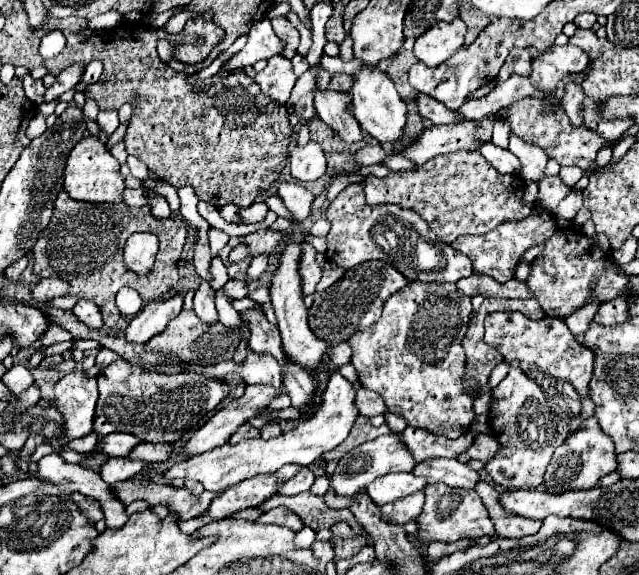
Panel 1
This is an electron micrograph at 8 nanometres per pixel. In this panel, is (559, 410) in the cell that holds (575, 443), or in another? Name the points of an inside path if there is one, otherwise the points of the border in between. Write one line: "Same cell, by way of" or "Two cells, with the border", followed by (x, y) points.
Two cells, with the border (544, 483), (547, 467), (550, 465), (556, 448), (561, 446), (564, 440), (570, 434), (573, 434), (586, 418), (594, 415)

